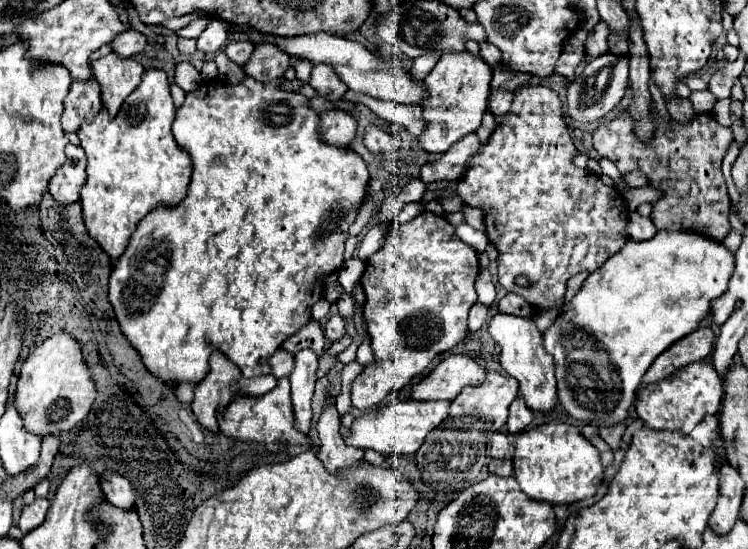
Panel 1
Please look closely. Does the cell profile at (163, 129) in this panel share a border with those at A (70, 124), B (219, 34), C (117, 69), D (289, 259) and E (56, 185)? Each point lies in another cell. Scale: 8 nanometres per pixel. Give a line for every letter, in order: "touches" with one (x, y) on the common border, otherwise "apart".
A: touches (89, 120)
B: apart
C: touches (125, 99)
D: touches (166, 204)
E: touches (84, 170)

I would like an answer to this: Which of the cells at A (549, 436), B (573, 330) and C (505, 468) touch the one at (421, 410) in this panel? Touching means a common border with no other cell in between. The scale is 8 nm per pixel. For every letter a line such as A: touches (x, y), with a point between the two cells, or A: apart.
A: apart
B: apart
C: apart

